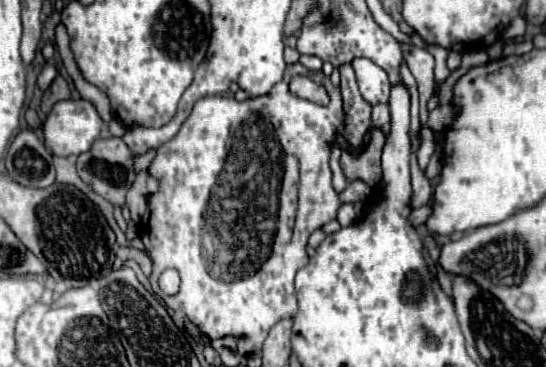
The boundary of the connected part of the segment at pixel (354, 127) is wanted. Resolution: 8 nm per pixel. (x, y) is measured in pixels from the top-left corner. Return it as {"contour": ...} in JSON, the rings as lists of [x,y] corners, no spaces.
{"contour":[[[342,65],[340,67],[342,83],[340,91],[344,97],[344,111],[346,111],[346,127],[344,127],[344,137],[350,141],[350,145],[358,147],[362,145],[362,139],[366,131],[370,129],[370,103],[366,103],[358,91],[356,85],[356,75],[352,65]]]}

